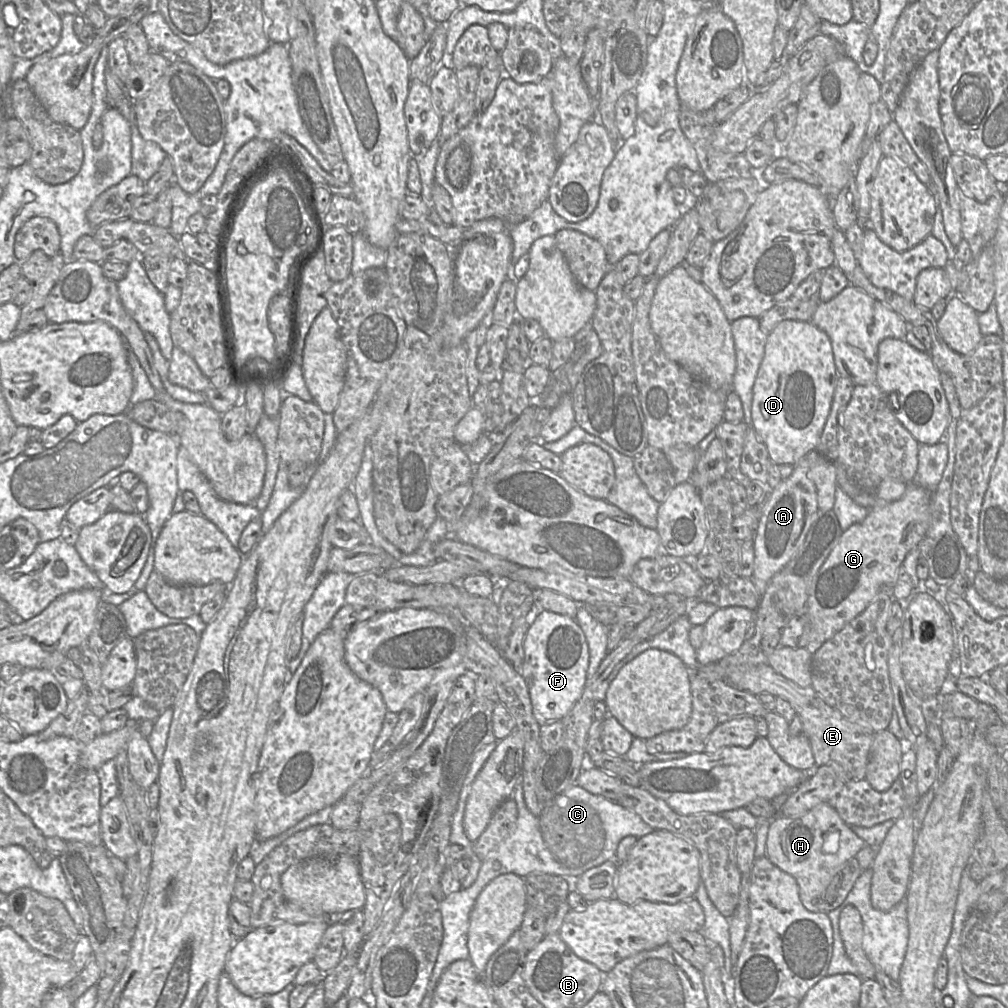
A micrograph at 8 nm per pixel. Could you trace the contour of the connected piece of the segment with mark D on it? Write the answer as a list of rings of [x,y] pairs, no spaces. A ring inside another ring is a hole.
[[[783,320],[768,334],[764,357],[753,385],[751,428],[766,445],[772,462],[795,465],[801,458],[816,450],[831,410],[839,376],[831,340],[813,323]]]

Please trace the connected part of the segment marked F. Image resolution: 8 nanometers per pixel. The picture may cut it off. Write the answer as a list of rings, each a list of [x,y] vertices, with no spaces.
[[[540,609],[528,626],[524,639],[524,662],[520,673],[525,679],[540,725],[562,720],[581,698],[587,679],[589,648],[586,637],[574,618]]]

